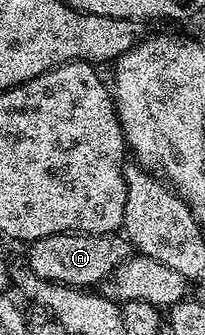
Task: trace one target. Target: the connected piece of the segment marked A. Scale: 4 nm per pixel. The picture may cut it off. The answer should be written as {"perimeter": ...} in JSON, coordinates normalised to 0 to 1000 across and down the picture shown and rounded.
{"perimeter":[[[278,696],[190,719],[141,722],[132,743],[146,746],[127,755],[122,788],[180,827],[346,857],[493,854],[556,824],[561,803],[600,791],[644,755],[610,704],[546,696]]]}

